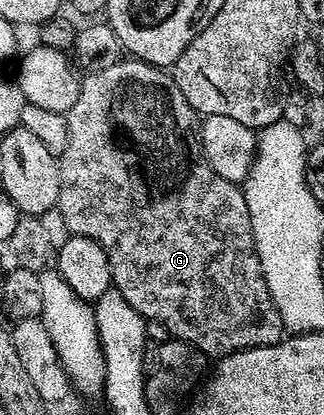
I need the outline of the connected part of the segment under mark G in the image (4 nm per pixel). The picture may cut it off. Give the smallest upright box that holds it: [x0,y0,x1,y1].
[56,57,284,357]

